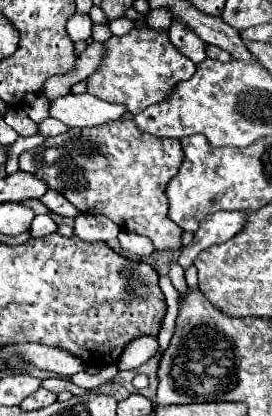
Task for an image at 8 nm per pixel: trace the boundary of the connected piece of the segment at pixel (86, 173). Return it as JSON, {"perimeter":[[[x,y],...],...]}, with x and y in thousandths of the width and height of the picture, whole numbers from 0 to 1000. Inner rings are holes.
{"perimeter":[[[430,286],[371,305],[335,310],[254,310],[232,325],[173,329],[158,349],[85,363],[70,373],[70,406],[92,416],[114,416],[143,425],[158,440],[173,440],[180,454],[202,454],[232,464],[298,512],[342,512],[342,517],[393,517],[430,541],[445,541],[467,555],[518,560],[548,570],[577,603],[651,608],[665,599],[665,546],[643,541],[614,517],[614,440],[629,425],[658,411],[673,392],[673,363],[658,334],[585,334],[563,325],[540,325],[496,305],[474,286]],[[313,334],[342,349],[335,368],[313,363]]]}

